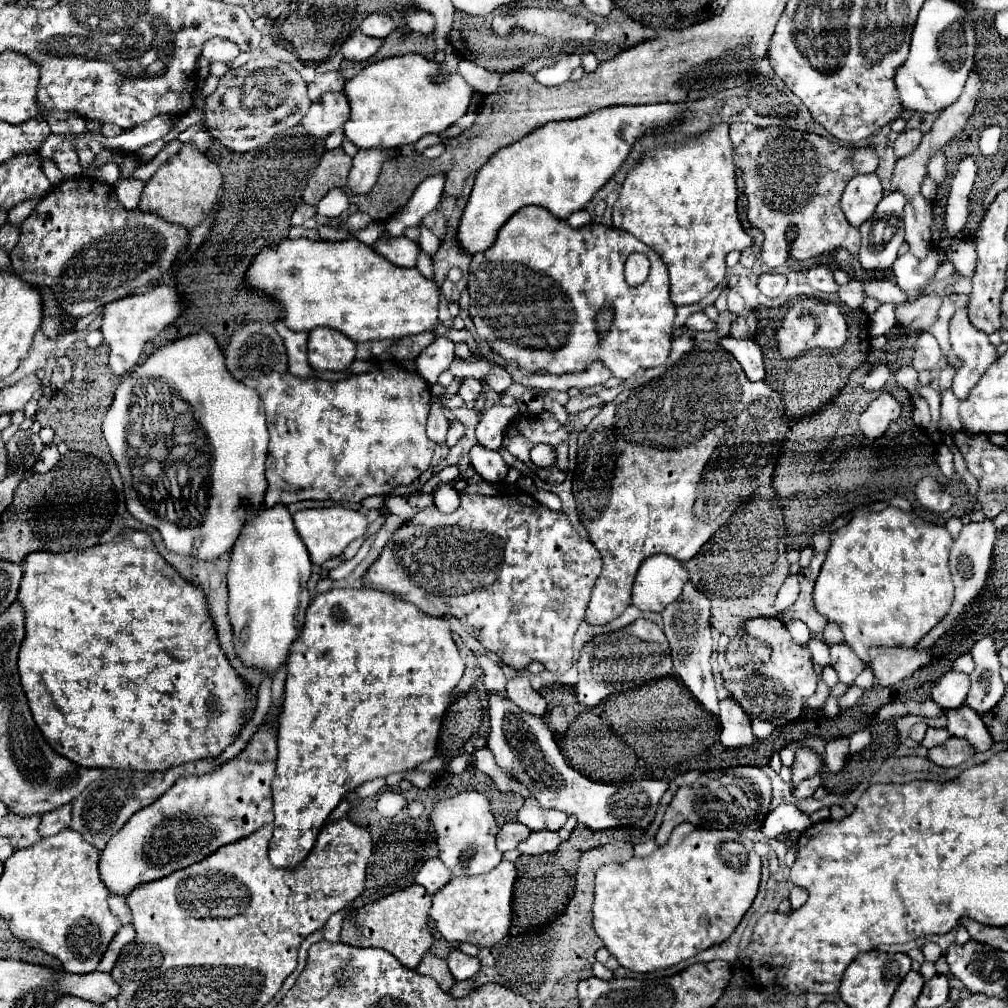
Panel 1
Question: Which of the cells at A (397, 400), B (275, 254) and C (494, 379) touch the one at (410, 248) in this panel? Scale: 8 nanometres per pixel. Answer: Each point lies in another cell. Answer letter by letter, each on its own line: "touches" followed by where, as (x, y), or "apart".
A: apart
B: touches (390, 261)
C: apart

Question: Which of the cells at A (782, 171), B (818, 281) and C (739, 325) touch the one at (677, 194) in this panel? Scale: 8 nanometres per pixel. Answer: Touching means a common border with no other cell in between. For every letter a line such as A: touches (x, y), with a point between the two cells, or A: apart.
A: touches (732, 149)
B: apart
C: apart

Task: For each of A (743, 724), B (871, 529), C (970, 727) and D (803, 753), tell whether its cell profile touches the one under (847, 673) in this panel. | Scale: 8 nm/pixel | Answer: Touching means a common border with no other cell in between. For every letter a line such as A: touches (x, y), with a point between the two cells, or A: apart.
A: apart
B: touches (853, 651)
C: apart
D: apart

